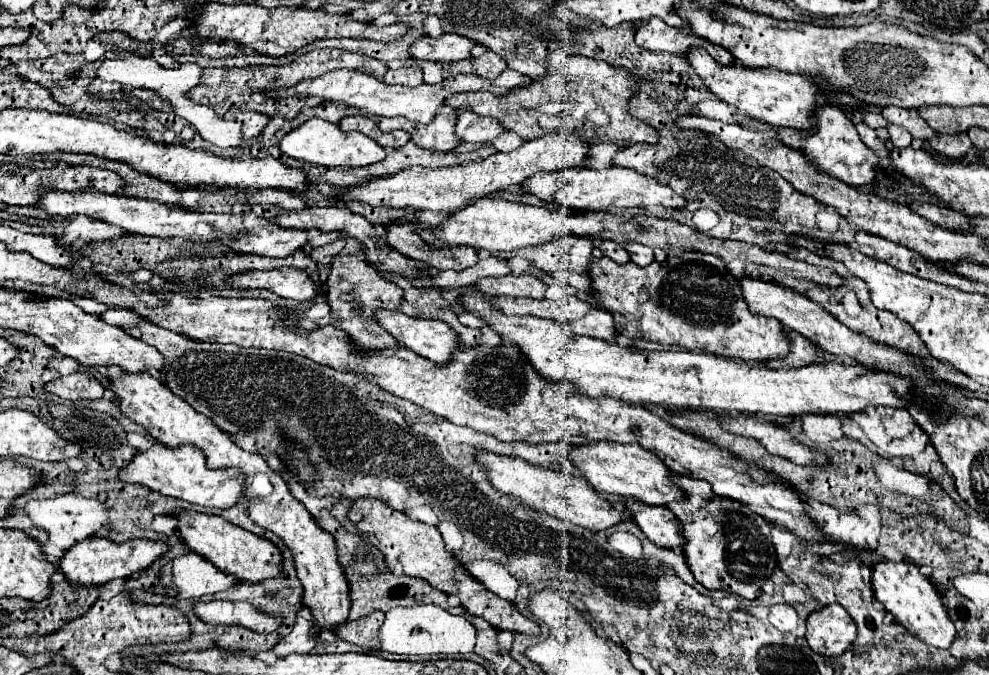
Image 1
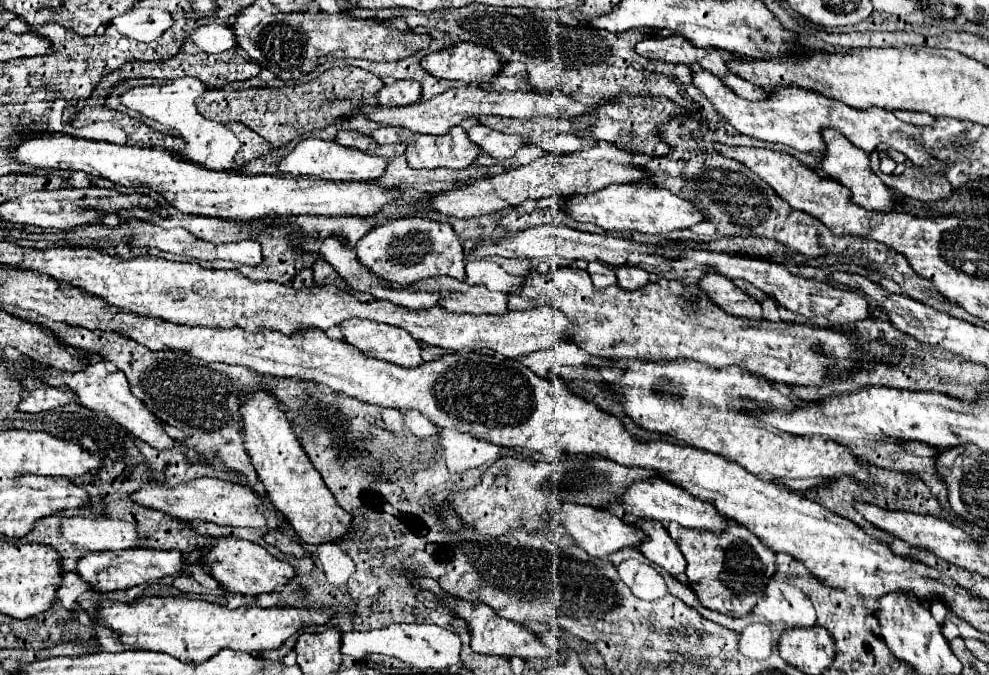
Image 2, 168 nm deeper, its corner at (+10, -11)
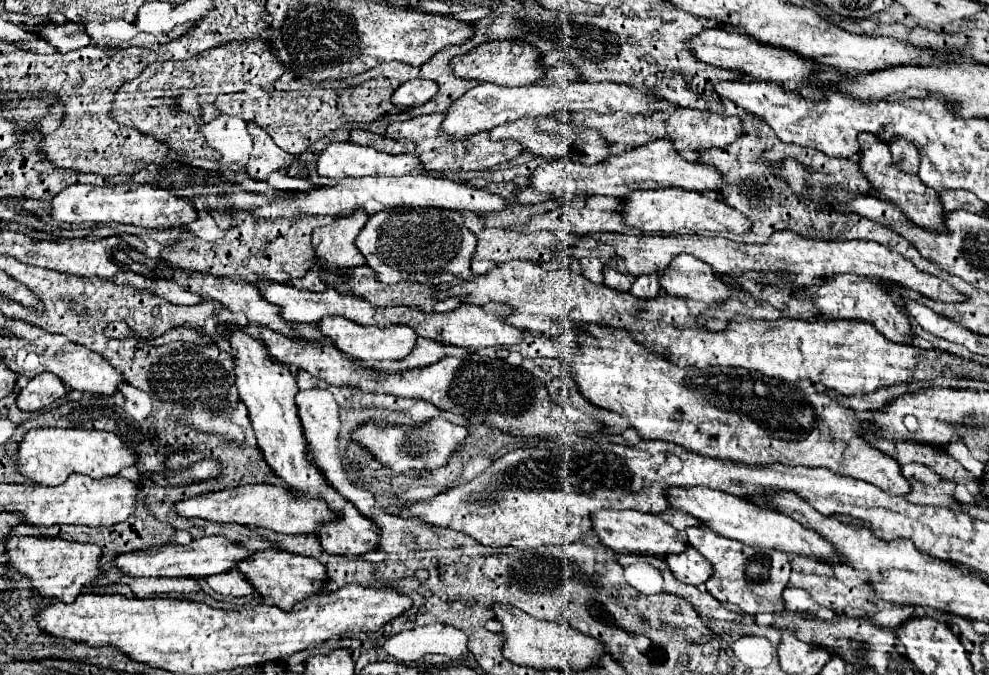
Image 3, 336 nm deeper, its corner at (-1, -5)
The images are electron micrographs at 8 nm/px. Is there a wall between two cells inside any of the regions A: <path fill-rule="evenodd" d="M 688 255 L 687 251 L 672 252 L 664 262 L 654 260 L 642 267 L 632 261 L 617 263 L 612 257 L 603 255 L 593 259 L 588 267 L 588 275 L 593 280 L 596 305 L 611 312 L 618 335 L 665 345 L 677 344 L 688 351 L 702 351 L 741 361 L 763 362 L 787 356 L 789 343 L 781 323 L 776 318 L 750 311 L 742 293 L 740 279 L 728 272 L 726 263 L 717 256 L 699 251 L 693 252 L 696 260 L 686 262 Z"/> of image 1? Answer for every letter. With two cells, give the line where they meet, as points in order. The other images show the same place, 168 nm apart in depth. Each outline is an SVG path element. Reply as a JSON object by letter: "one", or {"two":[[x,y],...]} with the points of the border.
{"A":"one"}

